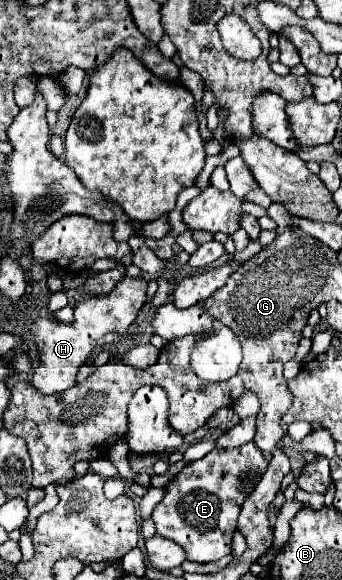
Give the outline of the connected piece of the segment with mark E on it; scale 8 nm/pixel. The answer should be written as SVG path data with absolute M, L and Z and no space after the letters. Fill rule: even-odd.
M248 442L232 450L212 450L202 460L186 464L166 486L164 500L152 512L156 534L180 544L192 562L216 562L224 558L230 554L240 506L254 490L254 478L268 468L270 458L256 450L254 442ZM242 474L250 480L240 480Z

